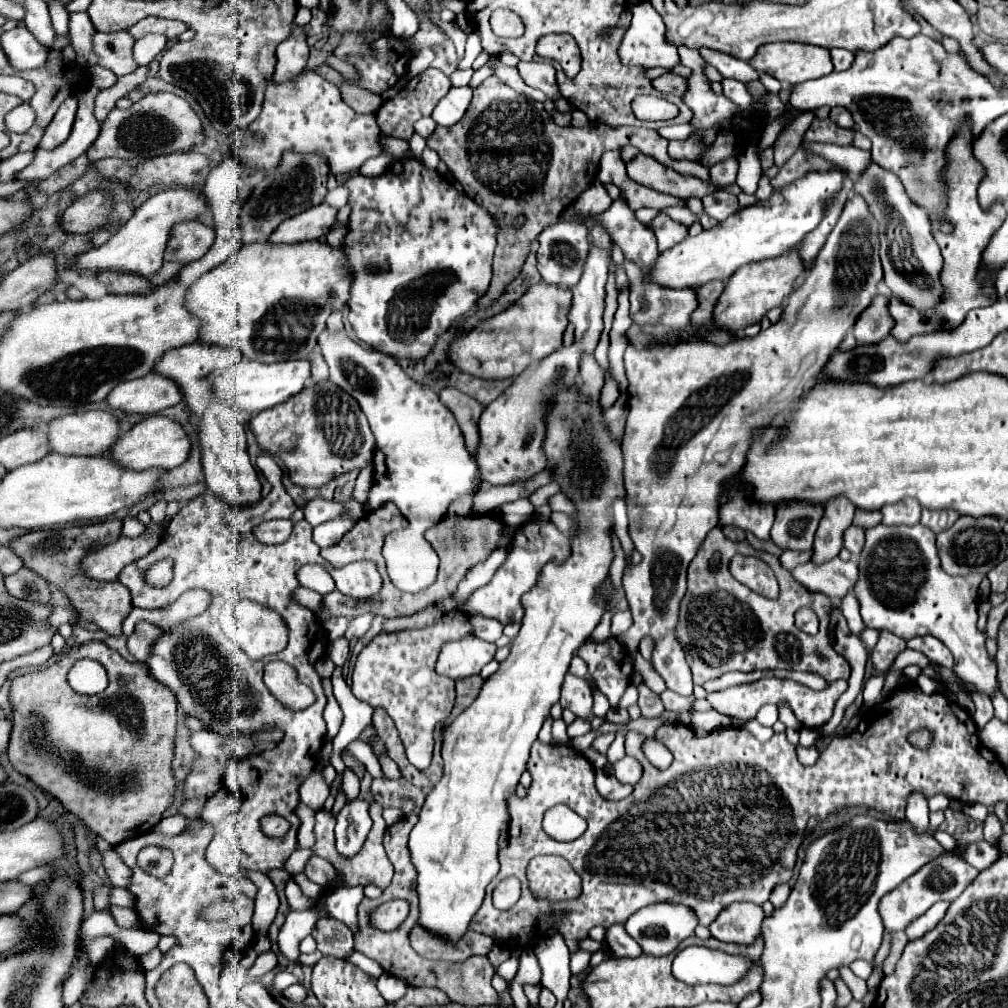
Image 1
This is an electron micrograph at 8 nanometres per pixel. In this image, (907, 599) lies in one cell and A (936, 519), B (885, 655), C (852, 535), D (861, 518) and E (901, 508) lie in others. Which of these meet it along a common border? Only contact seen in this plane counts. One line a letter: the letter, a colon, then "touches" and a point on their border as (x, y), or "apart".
A: touches (928, 527)
B: touches (894, 633)
C: touches (863, 546)
D: touches (873, 526)
E: touches (899, 524)

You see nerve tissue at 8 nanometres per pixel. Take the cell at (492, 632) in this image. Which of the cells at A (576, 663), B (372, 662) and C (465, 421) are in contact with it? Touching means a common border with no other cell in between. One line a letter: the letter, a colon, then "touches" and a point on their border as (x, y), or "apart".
A: apart
B: touches (471, 625)
C: apart

